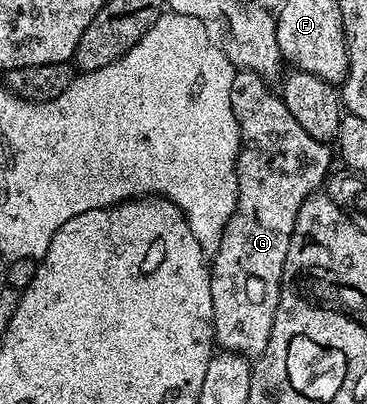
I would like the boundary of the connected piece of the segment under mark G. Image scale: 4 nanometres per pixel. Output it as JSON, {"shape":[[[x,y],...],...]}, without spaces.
{"shape":[[[238,70],[229,82],[231,113],[235,113],[241,134],[241,151],[237,154],[237,207],[223,229],[219,249],[212,252],[209,272],[216,346],[221,351],[231,351],[246,357],[259,356],[263,349],[267,349],[271,325],[275,321],[275,309],[279,305],[287,245],[295,229],[299,205],[303,205],[303,201],[307,201],[307,197],[320,188],[317,187],[320,183],[322,186],[326,182],[331,171],[329,162],[335,159],[330,144],[315,141],[311,133],[304,131],[303,125],[291,117],[291,109],[287,109],[280,94],[269,87],[272,86],[263,76],[243,70]]]}

